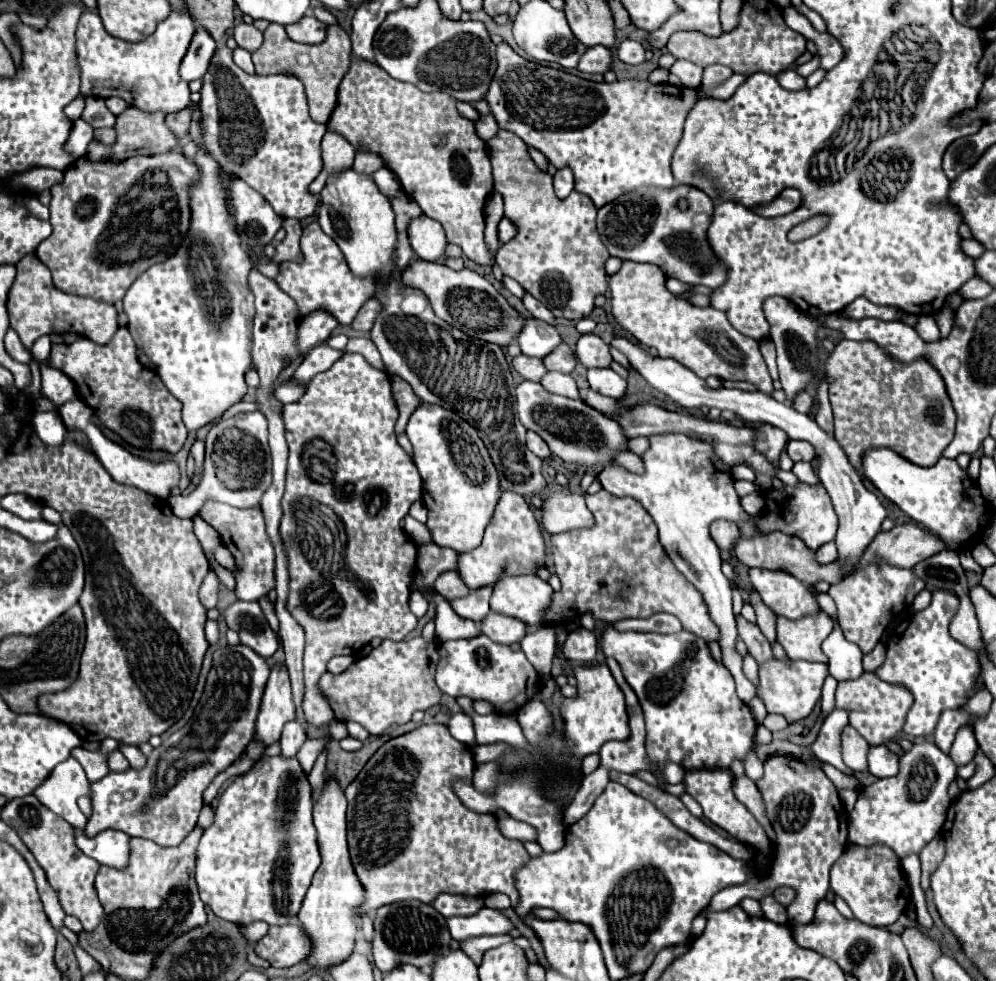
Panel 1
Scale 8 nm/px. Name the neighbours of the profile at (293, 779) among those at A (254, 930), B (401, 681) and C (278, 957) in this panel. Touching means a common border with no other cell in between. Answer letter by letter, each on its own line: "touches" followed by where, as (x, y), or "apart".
A: touches (255, 921)
B: apart
C: touches (284, 924)

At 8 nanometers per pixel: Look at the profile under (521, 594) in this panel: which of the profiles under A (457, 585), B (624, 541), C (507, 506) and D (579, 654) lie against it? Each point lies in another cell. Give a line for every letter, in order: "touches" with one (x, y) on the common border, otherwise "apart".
A: apart
B: touches (547, 607)
C: touches (513, 575)
D: apart

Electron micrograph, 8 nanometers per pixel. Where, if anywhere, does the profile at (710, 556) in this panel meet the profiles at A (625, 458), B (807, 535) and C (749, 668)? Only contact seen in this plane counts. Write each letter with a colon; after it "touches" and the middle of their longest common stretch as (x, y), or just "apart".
A: touches (632, 470)
B: touches (757, 526)
C: touches (744, 673)

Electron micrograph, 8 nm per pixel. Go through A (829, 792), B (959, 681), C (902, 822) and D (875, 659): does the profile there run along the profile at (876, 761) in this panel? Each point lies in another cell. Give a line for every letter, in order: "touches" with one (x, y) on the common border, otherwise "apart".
A: apart
B: apart
C: touches (893, 775)
D: apart

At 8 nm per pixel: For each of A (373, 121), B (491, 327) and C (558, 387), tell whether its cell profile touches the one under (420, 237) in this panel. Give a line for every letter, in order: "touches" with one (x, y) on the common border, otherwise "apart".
A: touches (440, 223)
B: touches (427, 260)
C: apart

